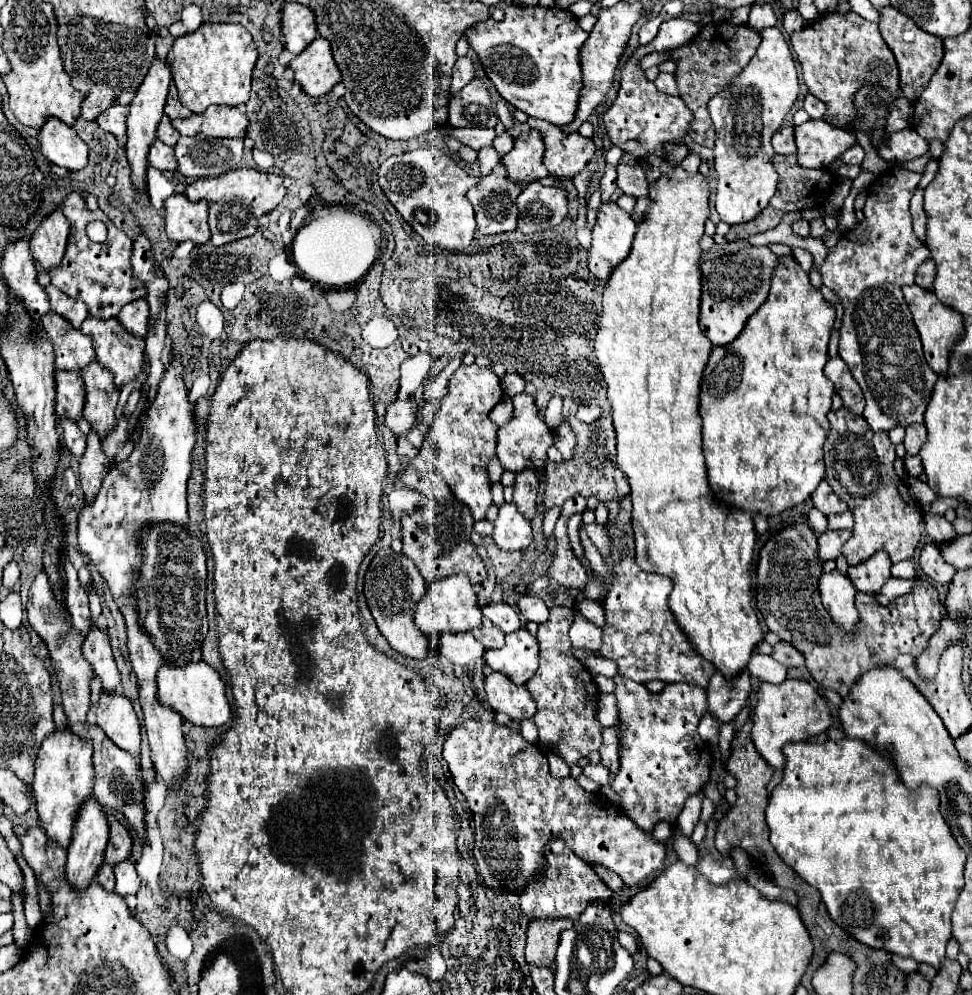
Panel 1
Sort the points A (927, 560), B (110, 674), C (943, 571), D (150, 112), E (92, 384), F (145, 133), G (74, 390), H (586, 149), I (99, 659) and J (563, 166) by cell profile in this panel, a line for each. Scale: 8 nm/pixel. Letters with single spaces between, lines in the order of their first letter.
A C
B I
D F
E
G
H J

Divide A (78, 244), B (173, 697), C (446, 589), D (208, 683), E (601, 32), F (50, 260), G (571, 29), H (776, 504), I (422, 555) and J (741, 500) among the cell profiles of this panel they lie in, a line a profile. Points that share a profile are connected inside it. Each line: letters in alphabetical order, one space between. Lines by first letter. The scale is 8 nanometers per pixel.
A
B D
C
E
F
G
H J
I

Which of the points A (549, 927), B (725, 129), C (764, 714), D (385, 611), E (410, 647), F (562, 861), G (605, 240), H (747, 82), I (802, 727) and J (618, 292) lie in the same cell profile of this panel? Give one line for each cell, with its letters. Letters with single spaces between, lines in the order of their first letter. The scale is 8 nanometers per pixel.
A
B H
C I
D E
F
G
J

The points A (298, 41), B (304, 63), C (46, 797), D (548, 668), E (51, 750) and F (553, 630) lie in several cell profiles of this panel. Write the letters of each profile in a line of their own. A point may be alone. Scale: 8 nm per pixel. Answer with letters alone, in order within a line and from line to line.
A
B
C E
D F

